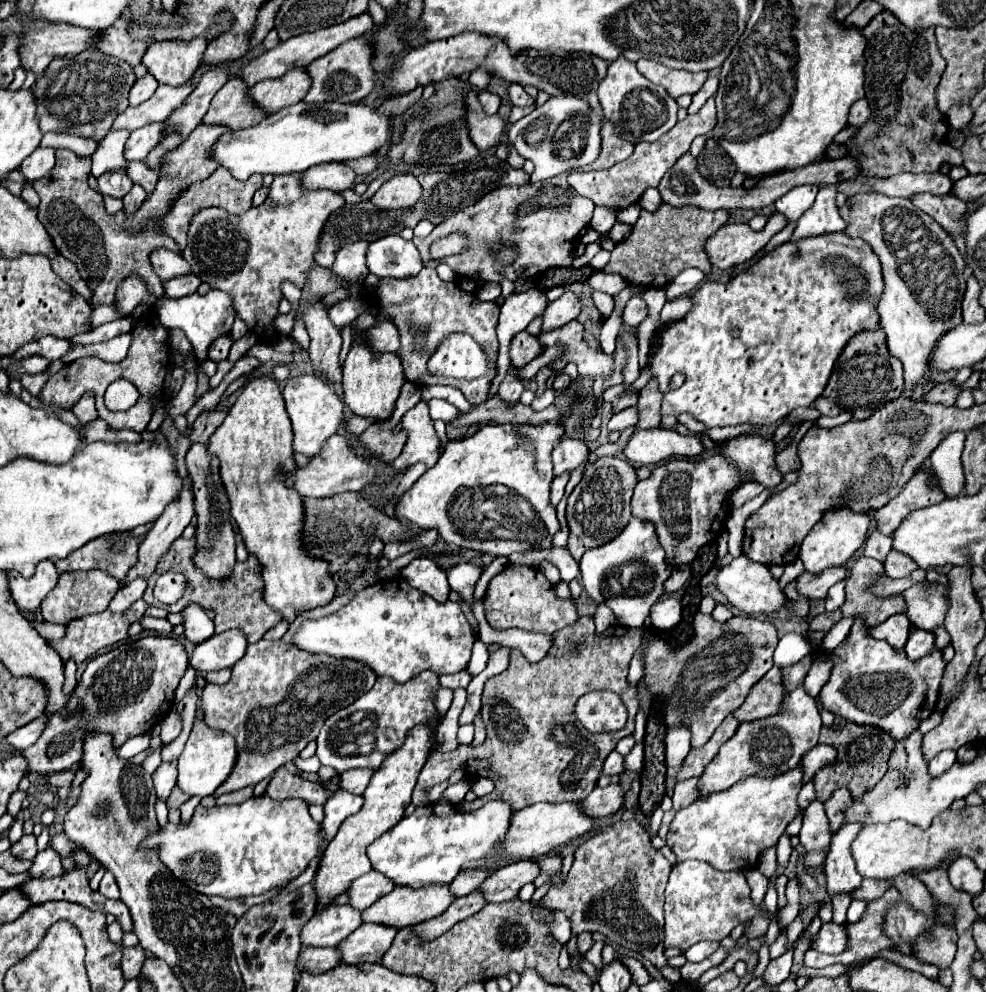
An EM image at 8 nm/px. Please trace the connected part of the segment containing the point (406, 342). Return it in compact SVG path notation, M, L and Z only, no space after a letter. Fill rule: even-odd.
M422 270L414 278L382 278L378 288L374 290L362 290L360 298L364 302L374 302L380 306L380 312L386 320L394 322L394 326L400 332L400 348L396 350L396 356L402 362L404 378L416 386L428 386L428 384L448 384L458 390L462 390L464 398L470 404L482 404L490 398L490 384L496 376L496 356L498 356L498 344L496 344L496 316L500 314L500 308L496 302L480 302L474 294L460 292L454 282L442 282L436 270ZM452 332L470 334L480 348L486 354L488 360L488 372L476 380L458 380L458 378L438 378L430 376L428 372L428 358L436 352L438 344L450 336Z

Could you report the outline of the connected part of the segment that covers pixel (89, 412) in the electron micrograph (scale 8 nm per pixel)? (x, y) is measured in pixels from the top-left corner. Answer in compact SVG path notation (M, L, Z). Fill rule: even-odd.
M86 392L80 402L76 404L76 408L72 408L72 412L78 416L78 420L82 424L90 424L92 420L98 418L98 412L96 412L96 406L94 406L94 394L92 392Z

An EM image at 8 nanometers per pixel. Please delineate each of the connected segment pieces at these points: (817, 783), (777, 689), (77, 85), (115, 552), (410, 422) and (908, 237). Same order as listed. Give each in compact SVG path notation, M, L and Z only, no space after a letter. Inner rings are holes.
M834 718L832 726L822 726L820 742L830 744L830 746L834 746L838 750L836 762L826 766L826 768L820 768L814 774L814 788L816 788L818 800L826 802L830 798L830 794L836 788L840 788L840 784L848 786L852 796L862 796L868 790L868 786L872 788L888 770L888 760L892 756L896 738L890 736L888 732L880 730L880 728L870 726L870 724L860 726L860 724L848 722L844 718Z
M774 666L752 688L752 692L748 694L748 700L734 712L734 716L740 718L742 722L774 716L780 712L784 698L786 698L786 688L782 684L782 670Z
M84 50L74 58L56 58L50 62L46 72L34 82L34 96L36 96L36 118L40 124L42 134L46 132L66 132L66 134L76 134L84 138L92 138L100 142L106 132L112 128L112 120L128 108L128 92L134 84L136 76L132 72L132 66L126 64L124 60L116 60L112 56L104 56L102 52L96 50ZM52 98L60 100L62 112L56 114L52 110Z
M114 532L100 536L84 544L84 548L72 552L64 560L56 560L58 572L76 572L76 570L104 570L110 576L124 580L128 570L138 562L138 538L132 532Z
M418 402L412 410L408 410L402 418L402 428L408 432L408 440L402 454L394 460L394 468L402 470L404 466L412 466L416 462L434 466L440 458L442 442L432 426L428 402Z
M884 194L852 196L840 208L840 216L848 224L844 234L852 238L860 236L880 258L884 278L884 292L878 300L880 328L886 334L888 352L904 364L906 392L920 400L928 388L934 388L932 382L918 386L918 380L932 374L926 360L936 340L948 328L960 324L960 304L966 290L964 256L950 234L908 198L890 198Z

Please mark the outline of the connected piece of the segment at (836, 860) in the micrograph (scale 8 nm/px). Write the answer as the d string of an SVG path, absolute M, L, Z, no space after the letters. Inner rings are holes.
M846 824L832 836L830 844L830 854L824 864L824 874L826 882L830 882L830 894L852 894L854 890L860 888L862 876L856 872L856 864L850 854L850 844L860 832L860 824Z

